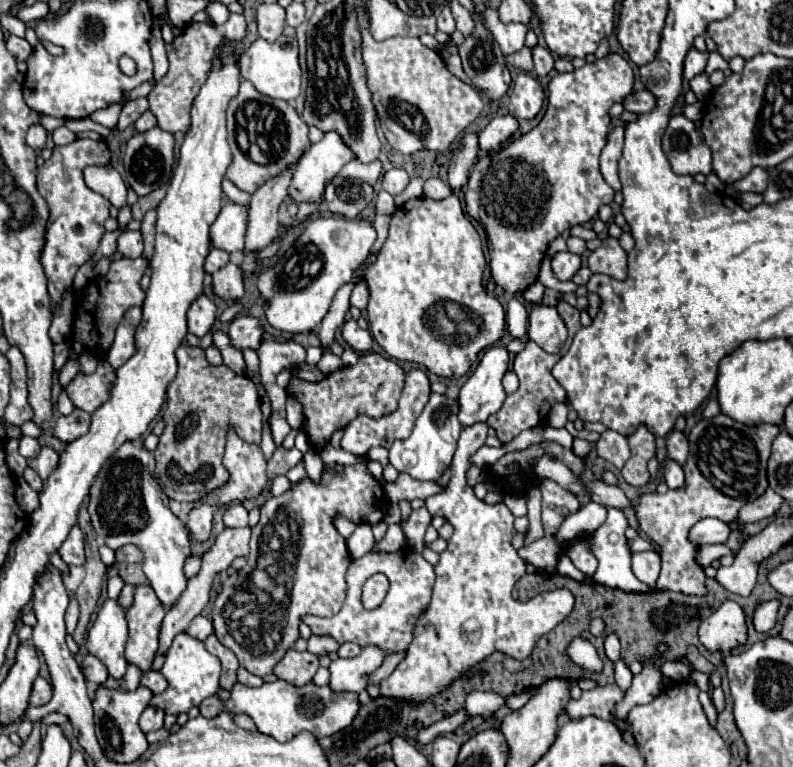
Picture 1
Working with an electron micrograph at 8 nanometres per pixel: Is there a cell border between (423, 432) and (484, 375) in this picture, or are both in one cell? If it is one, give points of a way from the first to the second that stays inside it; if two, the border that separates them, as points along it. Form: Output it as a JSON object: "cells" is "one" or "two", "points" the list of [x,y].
{"cells":"two","points":[[458,399],[460,406],[460,412],[458,415],[459,422],[461,422],[461,424],[464,427]]}

